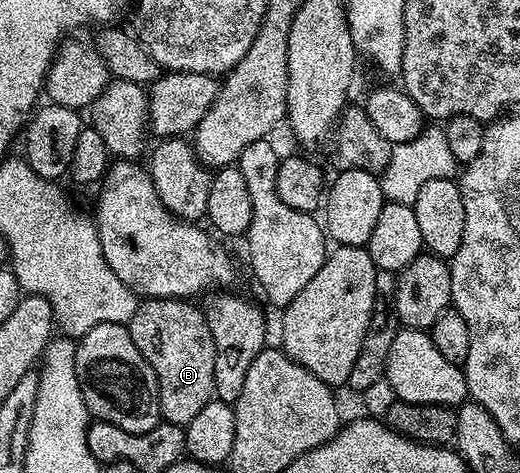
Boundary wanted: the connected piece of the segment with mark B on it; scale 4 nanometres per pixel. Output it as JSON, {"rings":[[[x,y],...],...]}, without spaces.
{"rings":[[[147,297],[139,300],[128,324],[132,343],[148,359],[158,380],[162,421],[185,427],[209,401],[215,400],[216,347],[208,331],[205,312],[189,300]]]}

